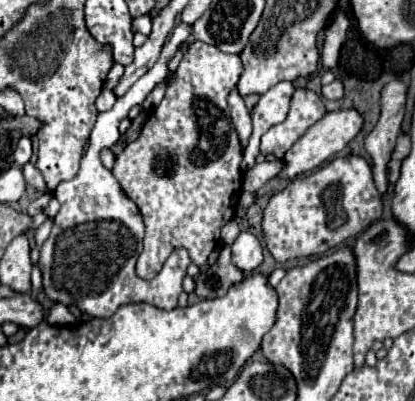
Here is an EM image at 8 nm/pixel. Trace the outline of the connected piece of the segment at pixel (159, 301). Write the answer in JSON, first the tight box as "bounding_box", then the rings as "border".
{"bounding_box":[39,23,193,317],"border":[[[179,23],[173,29],[169,41],[163,45],[161,59],[153,65],[153,69],[149,69],[123,97],[119,97],[109,111],[97,115],[97,123],[91,131],[89,147],[83,153],[79,173],[71,181],[61,181],[53,191],[53,195],[61,203],[61,209],[55,215],[49,239],[41,245],[39,257],[43,289],[51,301],[77,305],[91,317],[111,317],[121,305],[127,303],[149,303],[159,309],[177,307],[179,293],[183,291],[181,283],[191,263],[187,251],[175,249],[155,279],[143,281],[141,277],[137,277],[135,263],[143,249],[145,225],[137,205],[123,193],[113,173],[103,167],[99,155],[103,149],[111,149],[119,141],[119,123],[127,117],[133,105],[143,103],[151,89],[165,79],[169,59],[173,57],[181,41],[191,35],[191,31],[193,25]]]}

